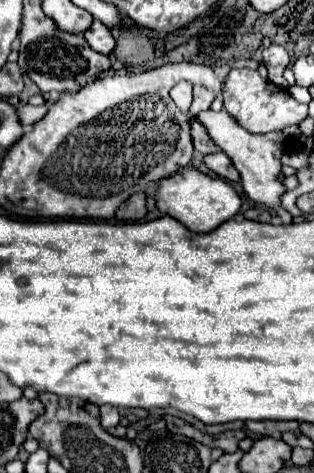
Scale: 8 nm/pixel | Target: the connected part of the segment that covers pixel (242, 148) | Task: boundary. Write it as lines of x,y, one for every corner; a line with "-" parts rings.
224,109
222,111
202,111
198,115
198,121
206,127
208,135
212,137
212,141
232,159
232,163
236,165
236,169
240,171
240,177
242,177
242,187
244,187
244,193
268,207
274,215
278,215
282,219
282,223
292,223
292,215
282,209
280,205
280,197
282,193
286,193
286,187
284,183
278,179
280,173
282,173
282,153
284,153
284,145
286,145
286,137
284,133
266,133
266,135
254,135
246,129
242,129

